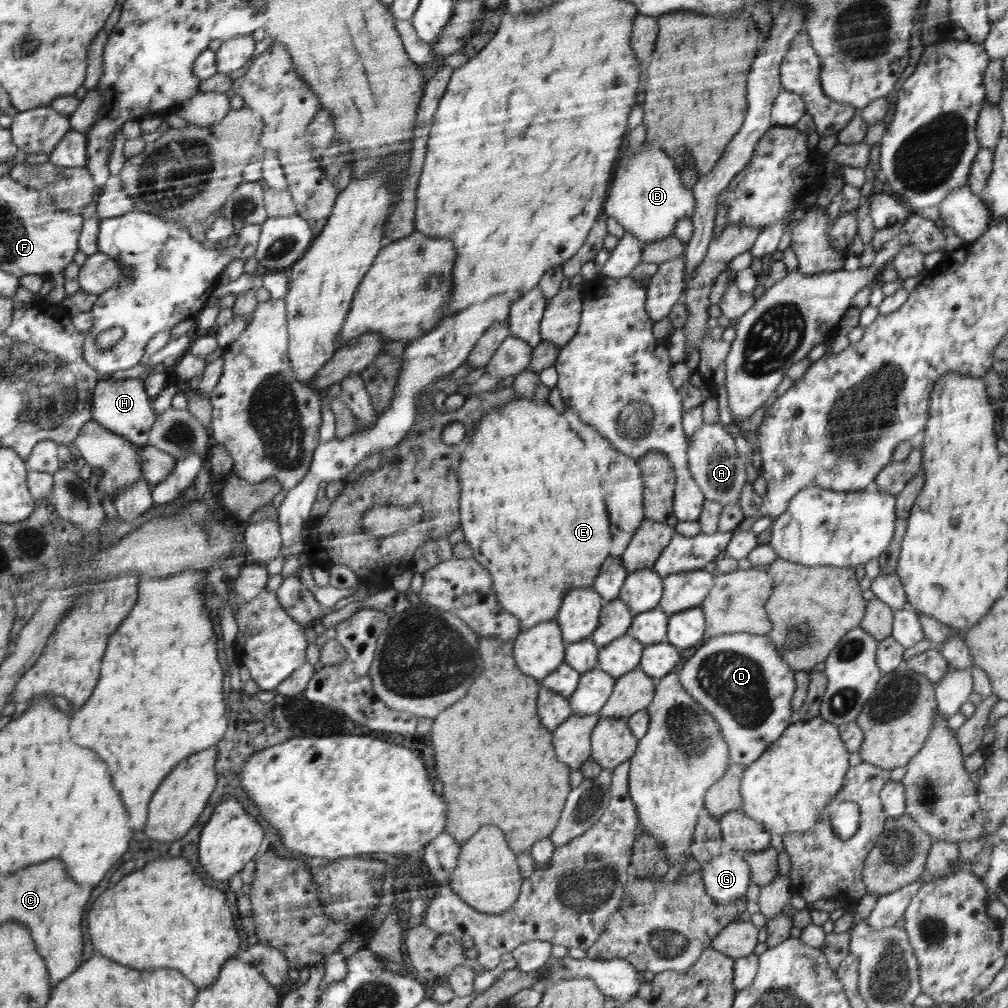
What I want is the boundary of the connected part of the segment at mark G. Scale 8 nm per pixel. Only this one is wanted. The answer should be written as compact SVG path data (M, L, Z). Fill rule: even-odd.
M740 851L720 854L702 868L706 890L718 904L730 905L747 894L751 884L751 867Z

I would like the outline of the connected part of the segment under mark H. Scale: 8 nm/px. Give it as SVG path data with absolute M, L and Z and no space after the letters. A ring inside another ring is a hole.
M140 378L100 381L92 398L92 410L94 421L140 446L149 445L150 431L160 416L154 410L154 399L147 393L145 382Z

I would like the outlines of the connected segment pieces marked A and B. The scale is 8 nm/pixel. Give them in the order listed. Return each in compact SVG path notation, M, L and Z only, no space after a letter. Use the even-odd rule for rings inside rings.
M702 424L694 438L687 439L687 469L691 471L692 478L699 483L700 490L708 500L715 500L723 507L737 504L739 507L739 494L746 482L746 467L744 451L741 441L735 440L719 424Z
M642 143L636 150L626 146L621 153L611 193L604 205L604 216L615 218L626 230L645 243L663 240L675 234L683 218L691 220L696 210L694 191L684 185L681 174L658 144Z

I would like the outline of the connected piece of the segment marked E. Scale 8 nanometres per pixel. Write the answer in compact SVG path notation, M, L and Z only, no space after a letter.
M517 396L510 404L489 410L487 416L484 416L480 422L481 425L476 430L476 434L472 434L472 438L467 440L467 445L472 446L472 450L468 450L468 458L464 458L464 476L460 474L460 478L464 478L464 526L461 526L461 529L464 532L464 540L473 550L472 557L488 572L492 570L490 574L492 578L496 578L496 582L493 580L493 586L499 603L504 610L516 615L516 618L522 622L522 631L527 631L534 625L554 619L565 597L564 594L567 594L568 590L592 587L596 576L600 574L600 566L610 554L608 552L610 522L608 522L608 512L604 504L604 490L602 490L602 482L598 480L594 460L584 448L584 444L588 446L588 442L583 441L584 434L578 434L572 429L566 418L550 403Z

